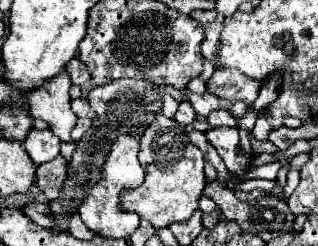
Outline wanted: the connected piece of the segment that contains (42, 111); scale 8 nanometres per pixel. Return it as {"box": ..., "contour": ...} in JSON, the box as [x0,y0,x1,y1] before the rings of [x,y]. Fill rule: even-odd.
{"box":[25,70,77,140],"contour":[[[63,70],[53,78],[53,82],[45,82],[45,86],[37,86],[37,90],[25,94],[25,104],[29,106],[31,116],[45,120],[61,140],[71,140],[69,132],[77,122],[77,116],[69,106],[69,86],[69,72]]]}

